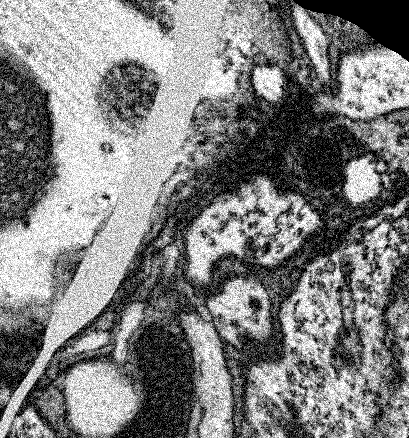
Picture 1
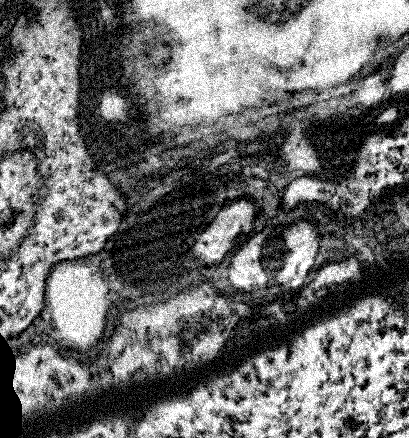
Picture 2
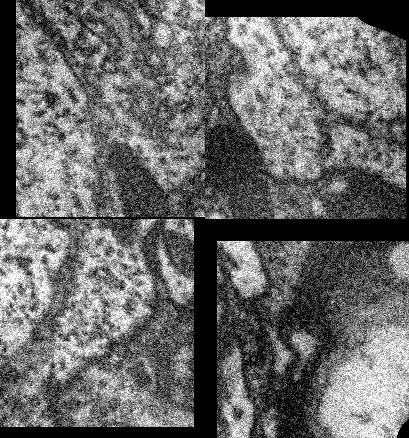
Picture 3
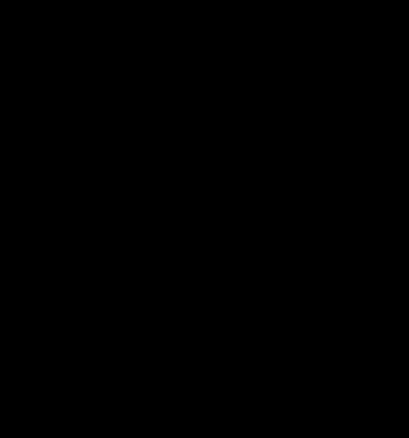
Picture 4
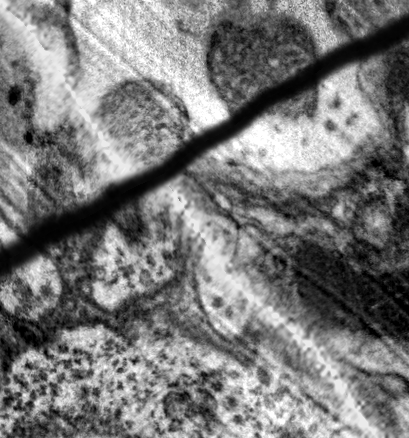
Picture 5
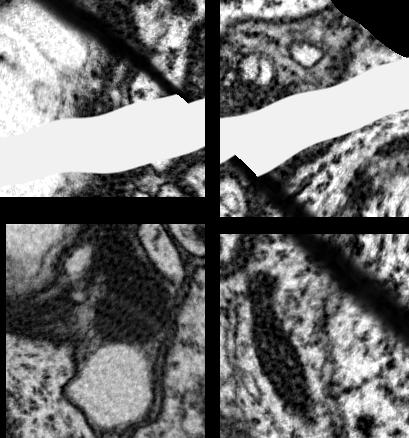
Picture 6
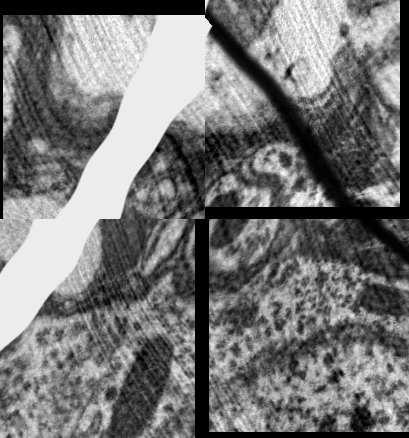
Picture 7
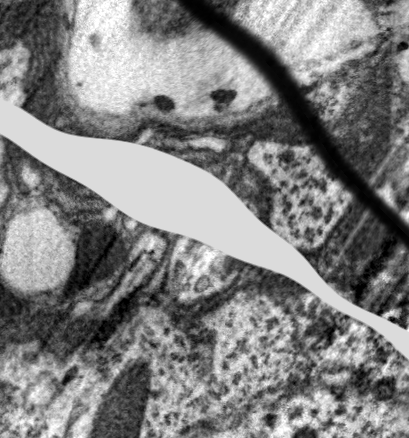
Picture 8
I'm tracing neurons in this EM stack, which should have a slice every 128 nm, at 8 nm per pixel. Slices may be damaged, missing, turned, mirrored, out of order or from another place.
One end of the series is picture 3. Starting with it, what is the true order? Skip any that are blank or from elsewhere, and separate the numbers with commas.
3, 2, 6, 7, 8, 1, 5

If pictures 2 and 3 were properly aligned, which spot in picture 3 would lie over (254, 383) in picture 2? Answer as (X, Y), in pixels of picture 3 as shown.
(44, 163)

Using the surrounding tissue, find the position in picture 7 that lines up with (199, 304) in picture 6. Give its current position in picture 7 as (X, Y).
(150, 283)

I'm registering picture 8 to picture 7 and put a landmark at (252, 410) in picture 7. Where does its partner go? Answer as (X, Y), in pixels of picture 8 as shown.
(228, 417)

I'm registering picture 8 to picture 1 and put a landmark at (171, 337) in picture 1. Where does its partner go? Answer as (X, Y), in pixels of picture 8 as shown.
(117, 265)

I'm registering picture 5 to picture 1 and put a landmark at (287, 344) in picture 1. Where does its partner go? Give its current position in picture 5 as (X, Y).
(211, 325)

